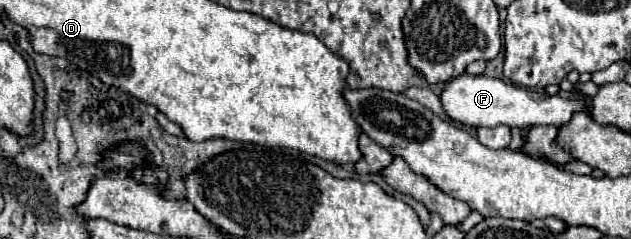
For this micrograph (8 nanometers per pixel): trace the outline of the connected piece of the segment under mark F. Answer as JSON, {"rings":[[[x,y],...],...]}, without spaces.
{"rings":[[[467,72],[449,78],[441,90],[441,106],[445,114],[461,122],[465,126],[473,128],[495,128],[495,126],[511,126],[511,128],[523,128],[523,126],[537,126],[537,124],[553,124],[563,126],[571,120],[573,112],[585,110],[583,100],[565,100],[561,96],[549,96],[539,94],[535,90],[527,90],[521,86],[513,86],[509,82],[503,82],[499,78],[487,78],[487,76],[471,76]]]}

